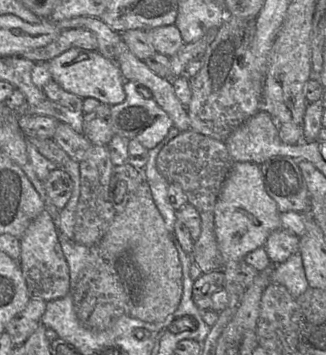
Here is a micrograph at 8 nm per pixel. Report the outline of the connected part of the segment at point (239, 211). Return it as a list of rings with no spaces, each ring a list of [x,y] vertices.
[[[251,162],[234,163],[219,193],[214,213],[216,238],[223,266],[231,261],[242,262],[248,253],[262,248],[273,231],[281,229],[278,206],[264,189],[259,165]]]

